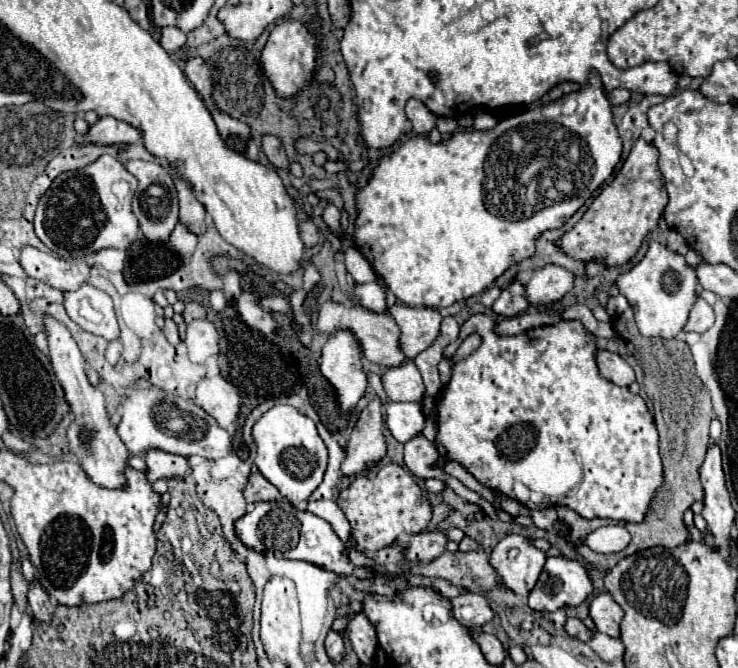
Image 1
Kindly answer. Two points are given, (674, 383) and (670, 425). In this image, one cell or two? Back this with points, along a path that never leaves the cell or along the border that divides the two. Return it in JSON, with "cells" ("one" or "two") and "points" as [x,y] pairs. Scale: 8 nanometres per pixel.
{"cells":"one","points":[[667,421]]}

